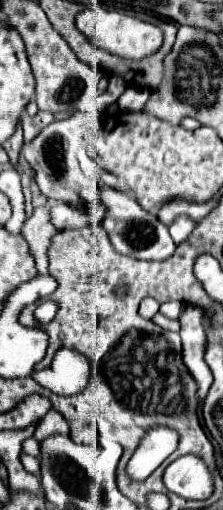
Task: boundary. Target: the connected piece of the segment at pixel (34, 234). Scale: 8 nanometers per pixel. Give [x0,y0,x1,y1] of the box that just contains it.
[22,200,56,274]

